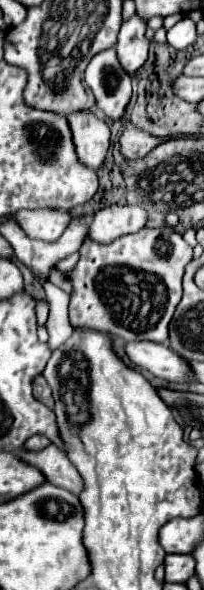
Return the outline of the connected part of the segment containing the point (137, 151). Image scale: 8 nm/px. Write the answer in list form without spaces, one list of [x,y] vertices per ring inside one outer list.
[[[130,127],[130,129],[124,129],[124,133],[120,137],[120,151],[126,159],[140,159],[162,141],[164,139],[152,137],[150,133],[144,133],[142,129]]]

